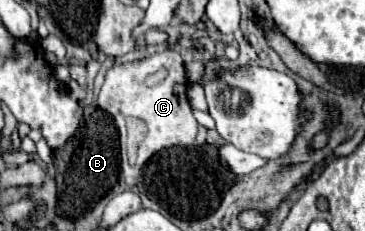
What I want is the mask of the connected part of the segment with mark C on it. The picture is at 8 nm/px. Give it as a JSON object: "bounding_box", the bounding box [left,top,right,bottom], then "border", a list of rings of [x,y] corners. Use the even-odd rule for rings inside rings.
{"bounding_box":[99,49,199,169],"border":[[[167,49],[163,53],[147,55],[145,59],[139,59],[139,61],[113,65],[107,71],[105,85],[101,87],[99,107],[103,111],[107,111],[109,115],[139,117],[147,123],[149,131],[147,131],[147,137],[139,145],[139,157],[137,157],[135,169],[141,169],[149,161],[149,157],[153,157],[161,149],[169,149],[169,147],[187,149],[187,147],[195,145],[199,123],[195,121],[189,99],[187,99],[187,75],[185,75],[183,59],[173,49]],[[165,65],[167,65],[167,71],[169,71],[169,79],[163,79],[155,87],[147,87],[143,79],[149,73],[155,73],[159,67],[165,67]]]}

